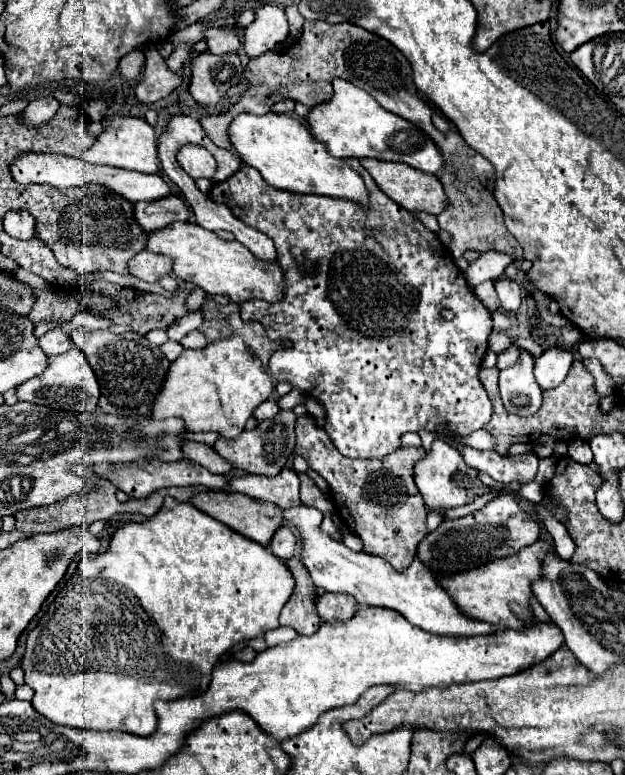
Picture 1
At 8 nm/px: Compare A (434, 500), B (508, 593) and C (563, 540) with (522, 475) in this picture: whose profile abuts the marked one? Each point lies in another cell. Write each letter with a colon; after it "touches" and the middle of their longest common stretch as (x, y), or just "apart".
A: touches (468, 464)
B: apart
C: apart

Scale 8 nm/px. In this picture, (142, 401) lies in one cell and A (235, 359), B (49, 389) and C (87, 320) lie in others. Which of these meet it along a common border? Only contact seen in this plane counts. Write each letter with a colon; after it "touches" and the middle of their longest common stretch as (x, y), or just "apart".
A: touches (161, 388)
B: touches (93, 372)
C: touches (89, 330)

